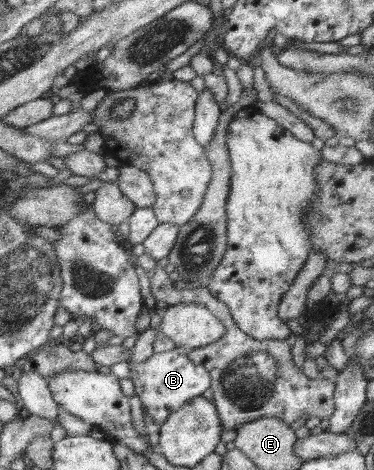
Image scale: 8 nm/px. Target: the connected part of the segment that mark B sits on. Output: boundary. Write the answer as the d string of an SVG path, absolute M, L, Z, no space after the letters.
M176 346L169 351L153 353L148 360L136 363L128 361L129 379L134 386L134 394L141 400L142 408L155 423L163 425L173 412L180 410L194 398L202 396L211 388L213 378L210 371L201 364L190 360L188 348Z

